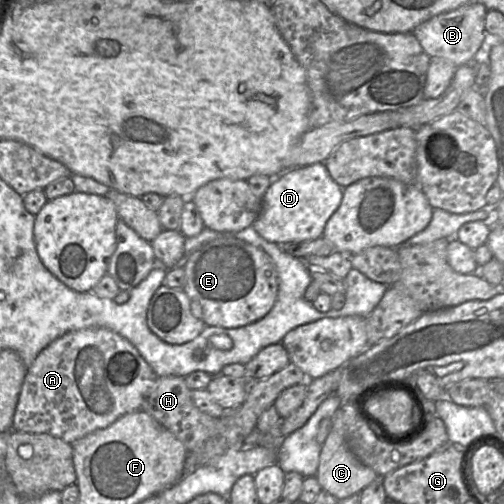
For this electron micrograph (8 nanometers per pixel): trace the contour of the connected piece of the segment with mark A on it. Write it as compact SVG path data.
M106 328L72 331L51 342L36 357L24 378L12 431L47 433L66 443L111 425L121 416L141 409L146 392L158 376L126 338Z

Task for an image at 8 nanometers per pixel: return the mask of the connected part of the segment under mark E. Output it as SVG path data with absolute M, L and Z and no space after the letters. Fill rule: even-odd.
M224 233L199 246L184 266L183 291L192 302L199 303L202 321L208 326L239 328L263 318L274 306L278 295L278 274L272 257L262 248L238 239L232 233Z

